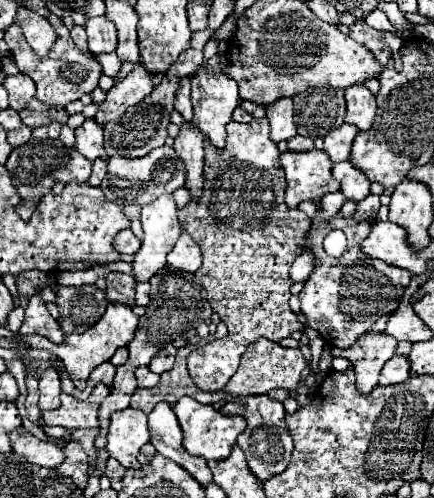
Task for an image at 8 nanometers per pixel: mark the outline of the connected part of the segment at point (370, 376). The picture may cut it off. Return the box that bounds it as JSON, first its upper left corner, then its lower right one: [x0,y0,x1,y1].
[329,334,398,394]

